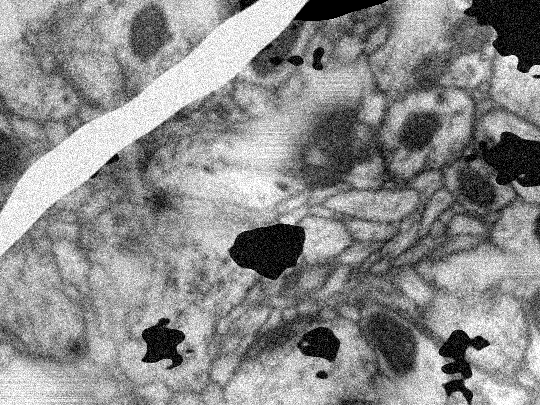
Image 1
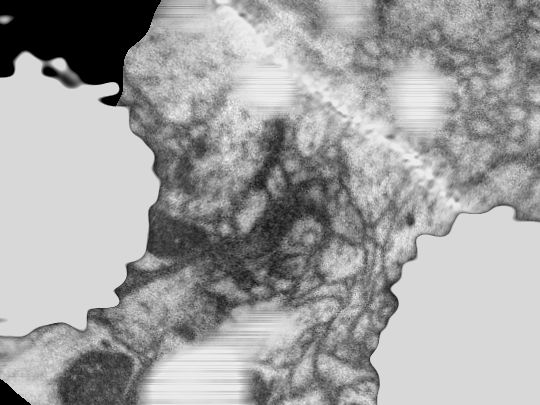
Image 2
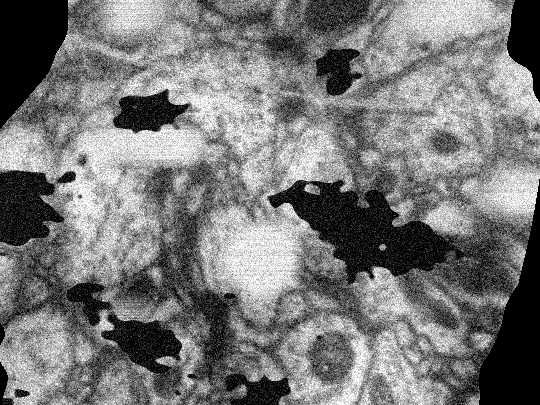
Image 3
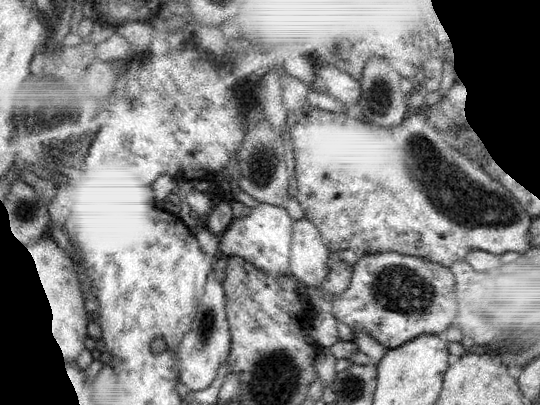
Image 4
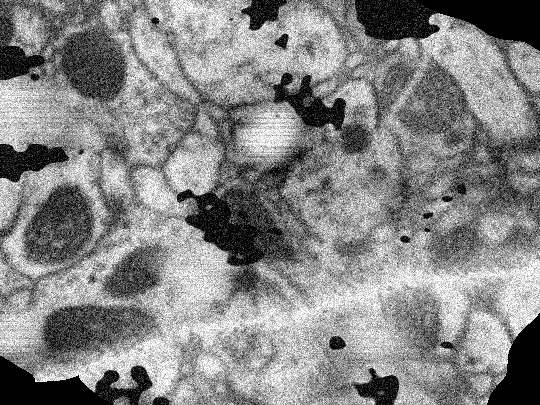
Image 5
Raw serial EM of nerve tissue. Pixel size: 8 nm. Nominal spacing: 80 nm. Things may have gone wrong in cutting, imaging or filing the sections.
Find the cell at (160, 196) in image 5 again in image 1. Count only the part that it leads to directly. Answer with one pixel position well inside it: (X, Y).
(394, 206)

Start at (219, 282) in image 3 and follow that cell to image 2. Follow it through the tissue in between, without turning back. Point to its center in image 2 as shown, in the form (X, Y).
(339, 262)

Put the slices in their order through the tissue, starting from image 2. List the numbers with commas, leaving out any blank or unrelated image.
2, 1, 3, 4, 5

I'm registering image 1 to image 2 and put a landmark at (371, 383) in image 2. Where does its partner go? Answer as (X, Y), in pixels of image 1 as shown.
(376, 96)

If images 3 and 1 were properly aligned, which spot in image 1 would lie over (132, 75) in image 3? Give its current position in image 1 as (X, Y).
(178, 395)

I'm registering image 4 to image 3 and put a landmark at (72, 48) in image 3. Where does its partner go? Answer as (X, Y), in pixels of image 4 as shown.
(29, 150)

